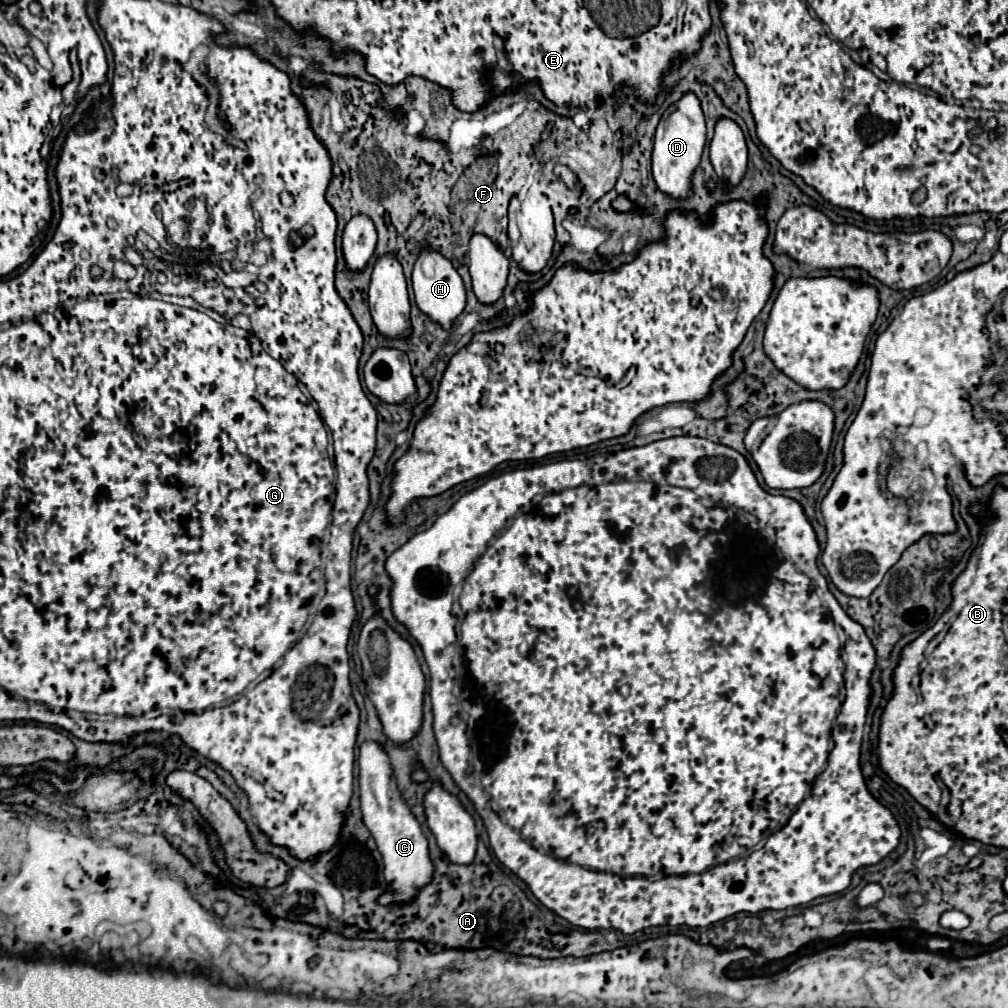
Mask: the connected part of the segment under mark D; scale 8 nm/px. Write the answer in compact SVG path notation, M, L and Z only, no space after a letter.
M688 91L676 101L674 111L664 113L660 117L660 123L656 129L656 141L654 141L654 153L652 153L652 175L658 189L662 189L672 197L688 197L690 177L700 163L704 145L706 145L706 121L700 107L700 99L696 97L696 93Z

